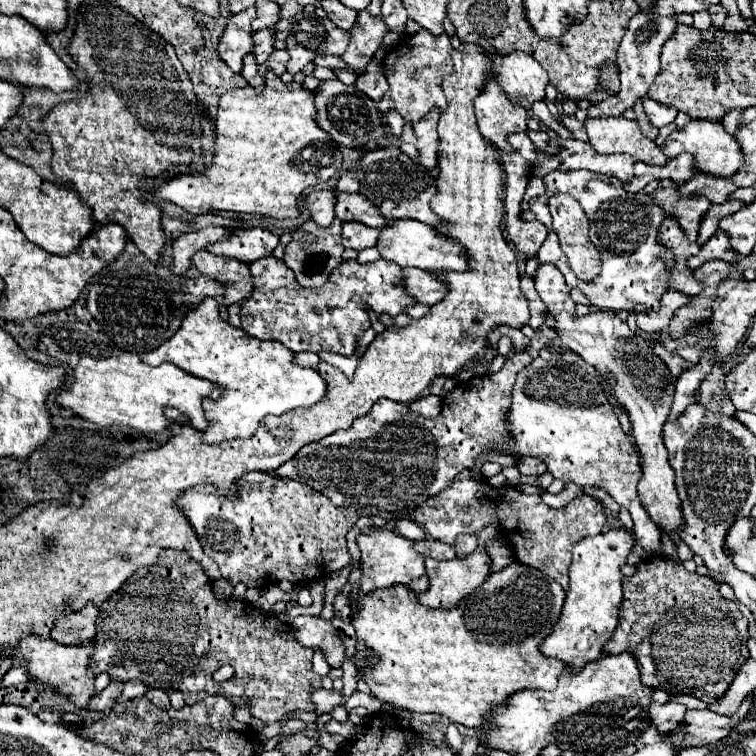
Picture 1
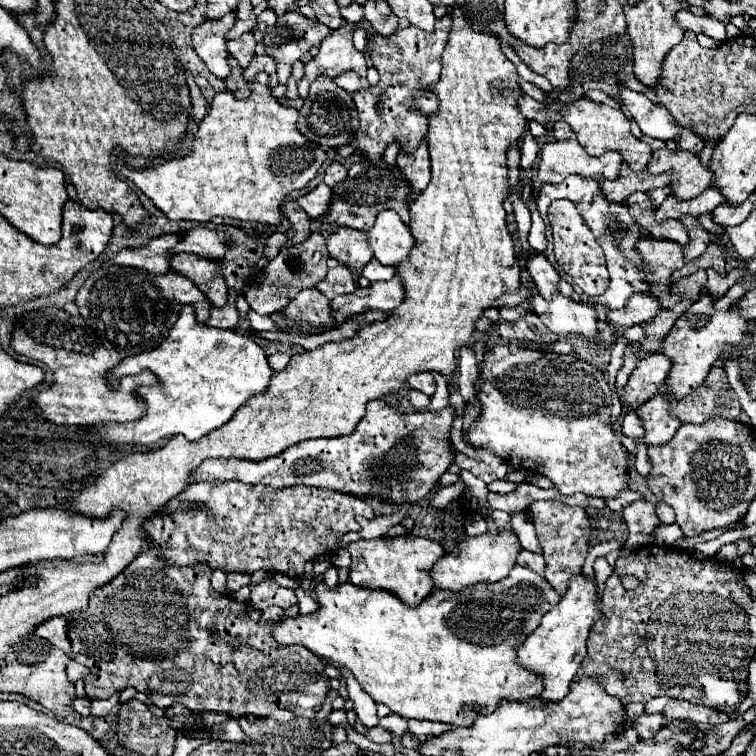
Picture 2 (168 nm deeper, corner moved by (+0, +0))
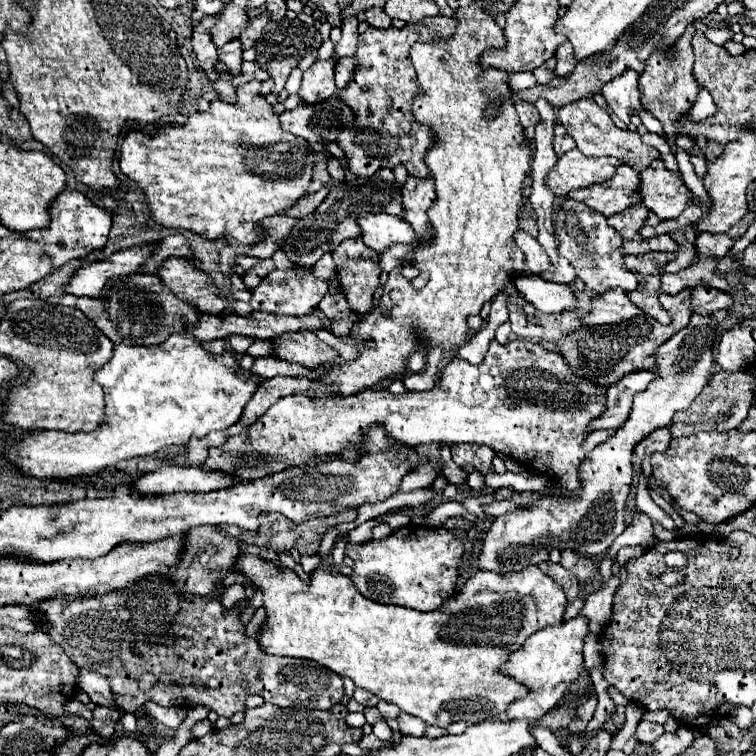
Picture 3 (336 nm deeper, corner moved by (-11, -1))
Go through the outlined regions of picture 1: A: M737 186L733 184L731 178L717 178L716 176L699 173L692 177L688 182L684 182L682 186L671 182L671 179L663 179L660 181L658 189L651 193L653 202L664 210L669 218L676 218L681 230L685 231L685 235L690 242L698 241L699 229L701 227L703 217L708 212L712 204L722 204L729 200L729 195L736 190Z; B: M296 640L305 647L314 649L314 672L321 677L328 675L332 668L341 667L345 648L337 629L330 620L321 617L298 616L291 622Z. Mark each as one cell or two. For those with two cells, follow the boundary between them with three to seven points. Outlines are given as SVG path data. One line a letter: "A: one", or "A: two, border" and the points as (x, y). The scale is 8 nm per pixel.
A: two, border (679, 186), (678, 190), (682, 196), (704, 196), (713, 203)
B: two, border (314, 649), (317, 648), (320, 651), (331, 668)

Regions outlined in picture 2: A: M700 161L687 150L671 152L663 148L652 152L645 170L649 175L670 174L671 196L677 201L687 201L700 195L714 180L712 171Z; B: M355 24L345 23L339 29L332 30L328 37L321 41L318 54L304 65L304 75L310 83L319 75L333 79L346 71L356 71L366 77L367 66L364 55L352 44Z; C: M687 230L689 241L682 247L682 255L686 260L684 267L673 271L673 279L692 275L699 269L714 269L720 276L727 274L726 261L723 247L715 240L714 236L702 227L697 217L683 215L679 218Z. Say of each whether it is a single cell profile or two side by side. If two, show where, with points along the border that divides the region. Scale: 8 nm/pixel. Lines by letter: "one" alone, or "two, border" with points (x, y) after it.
A: one
B: one
C: two, border (714, 240), (701, 254), (686, 262)

